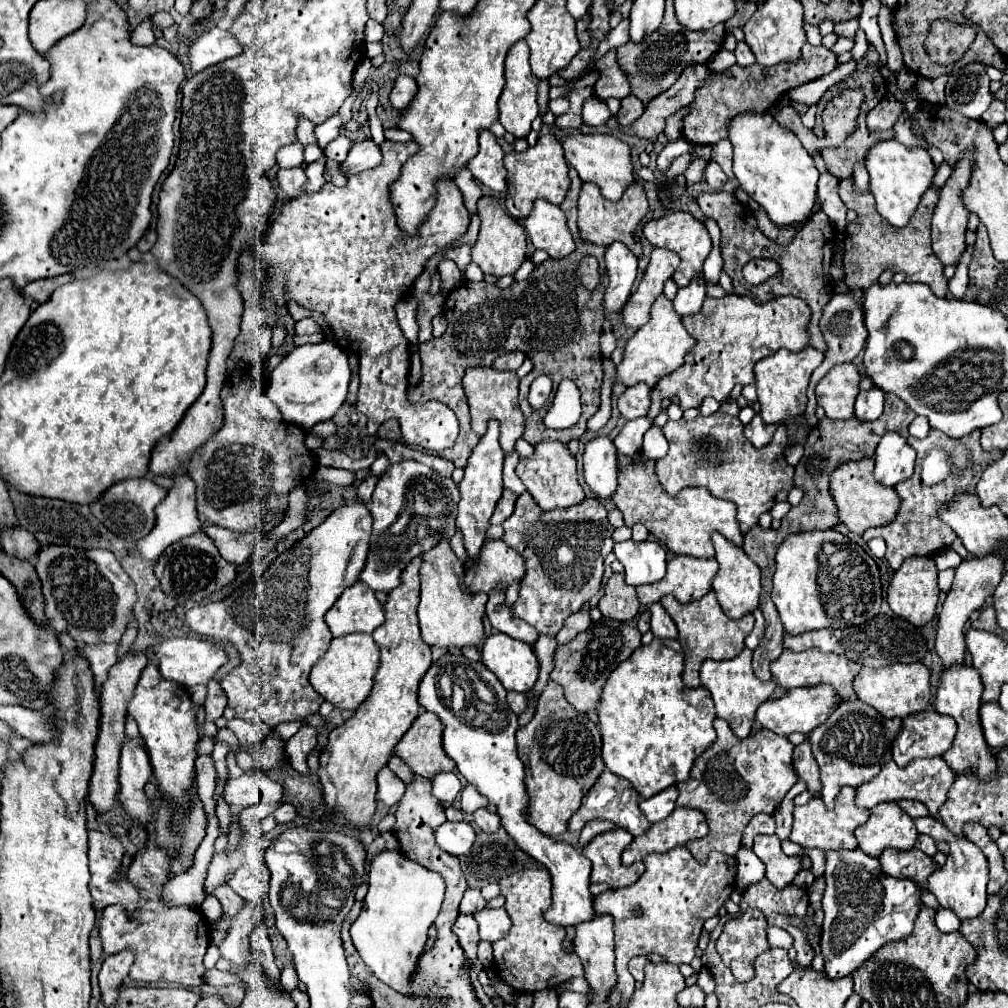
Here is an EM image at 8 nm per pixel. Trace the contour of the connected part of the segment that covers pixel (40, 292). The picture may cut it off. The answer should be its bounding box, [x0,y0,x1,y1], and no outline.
[21,275,73,305]

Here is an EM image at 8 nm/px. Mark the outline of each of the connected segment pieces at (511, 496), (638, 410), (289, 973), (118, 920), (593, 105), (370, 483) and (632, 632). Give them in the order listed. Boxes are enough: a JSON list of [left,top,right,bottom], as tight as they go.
[[491,491,517,525],[617,383,651,421],[279,965,299,991],[99,843,209,987],[583,97,611,127],[357,475,377,501],[551,619,641,713]]

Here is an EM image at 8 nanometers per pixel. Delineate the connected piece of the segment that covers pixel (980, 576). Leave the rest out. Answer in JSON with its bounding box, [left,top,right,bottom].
[935,555,1005,671]

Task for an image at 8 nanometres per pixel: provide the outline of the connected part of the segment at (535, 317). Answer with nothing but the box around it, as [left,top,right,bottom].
[407,167,607,467]

